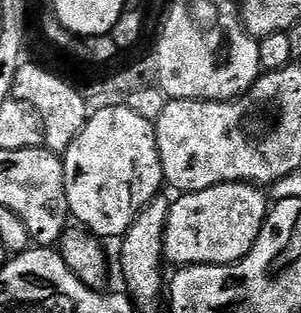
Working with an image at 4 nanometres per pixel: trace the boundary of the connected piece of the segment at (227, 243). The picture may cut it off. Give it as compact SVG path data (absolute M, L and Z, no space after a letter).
M223 182L193 194L181 193L170 208L164 233L164 256L173 267L235 266L254 248L268 219L270 198L251 182Z

